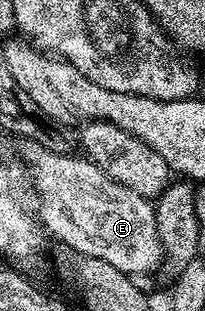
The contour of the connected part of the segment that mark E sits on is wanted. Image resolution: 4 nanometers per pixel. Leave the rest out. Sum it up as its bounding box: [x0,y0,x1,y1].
[17,139,162,274]

